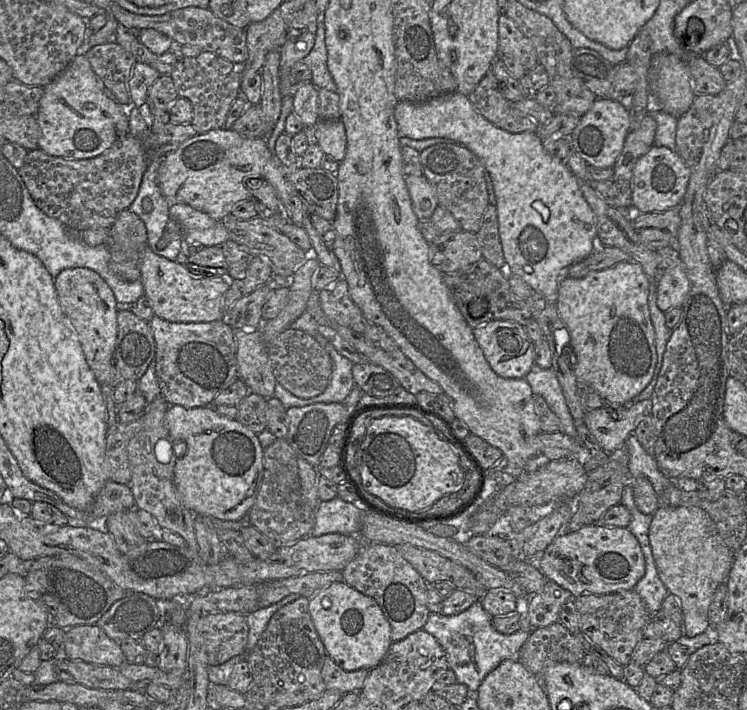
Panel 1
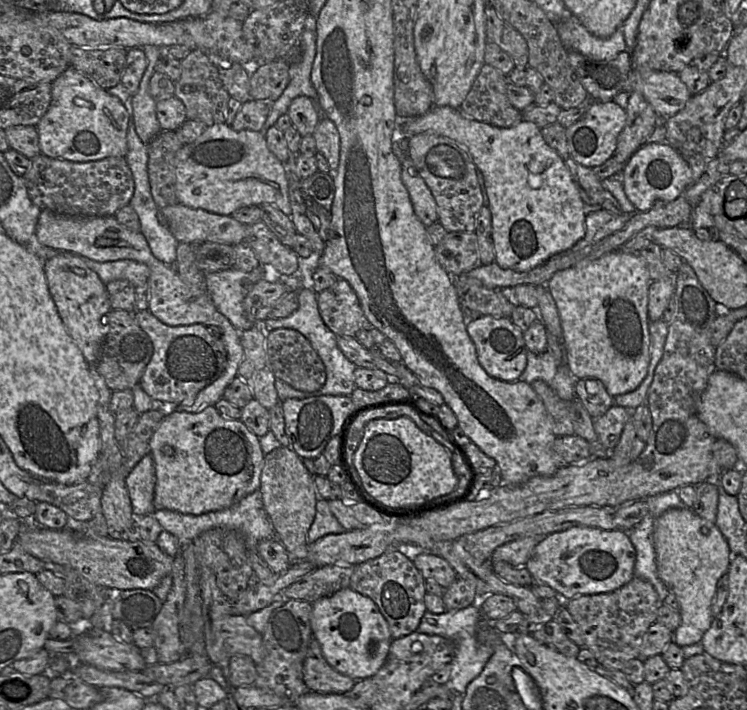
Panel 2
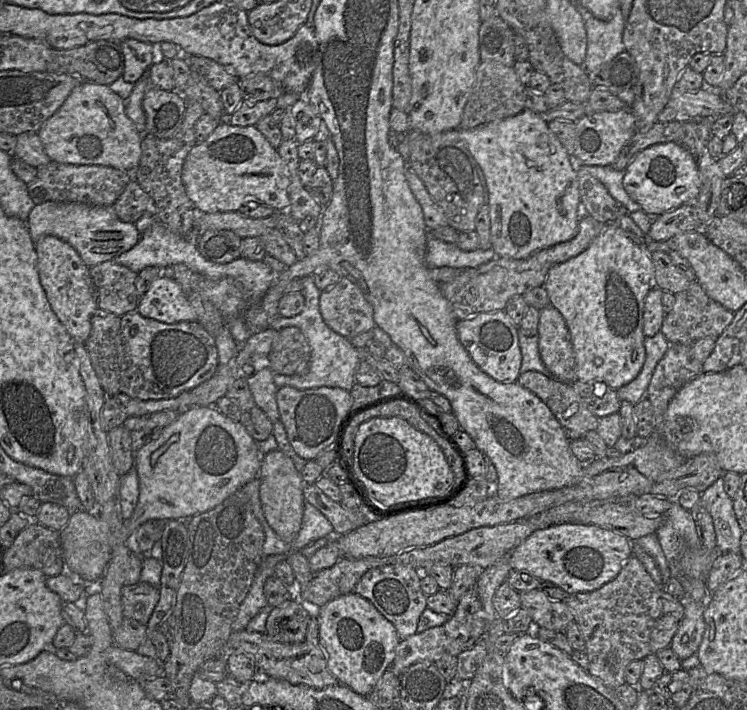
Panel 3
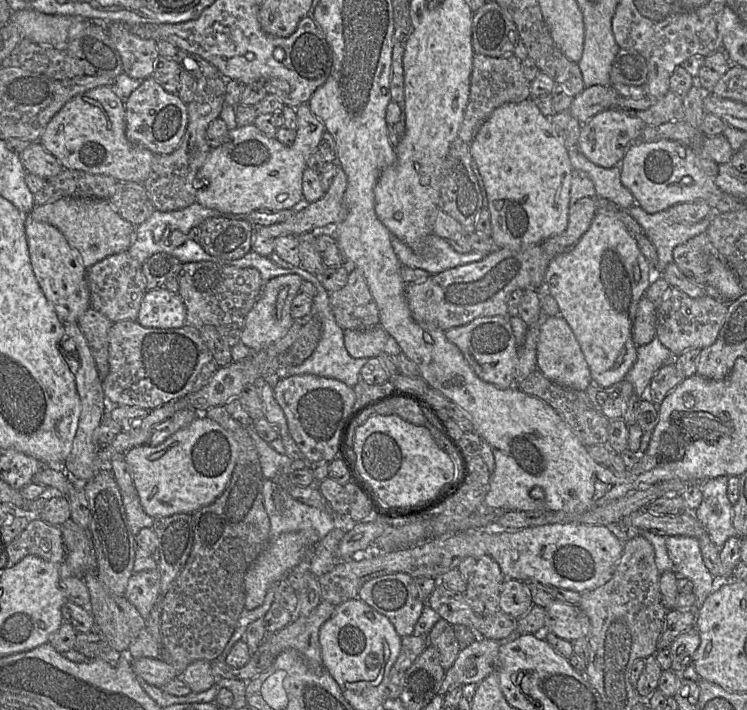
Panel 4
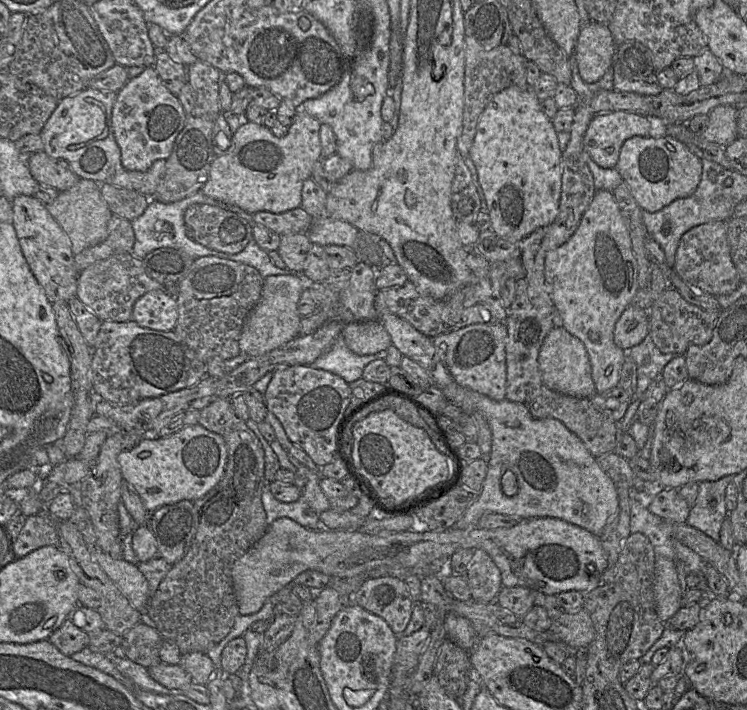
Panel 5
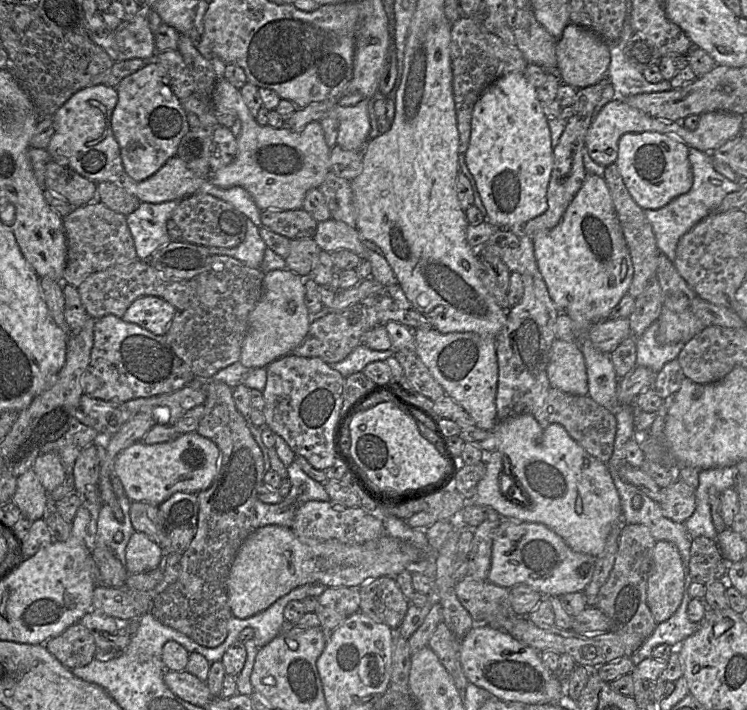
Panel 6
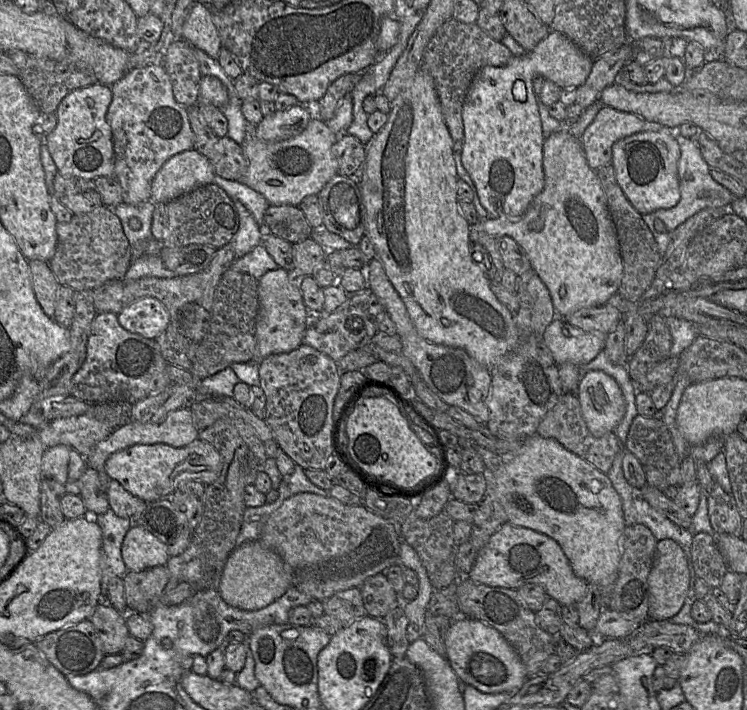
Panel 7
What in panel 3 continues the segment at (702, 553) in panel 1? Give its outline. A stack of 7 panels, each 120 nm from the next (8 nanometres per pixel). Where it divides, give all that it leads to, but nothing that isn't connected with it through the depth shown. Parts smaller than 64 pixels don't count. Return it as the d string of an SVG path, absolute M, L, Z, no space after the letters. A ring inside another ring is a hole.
M686 594L684 600L681 599L679 602L684 606L684 615L679 622L678 630L670 647L683 661L696 654L702 642L705 631L704 610L706 601L695 601Z

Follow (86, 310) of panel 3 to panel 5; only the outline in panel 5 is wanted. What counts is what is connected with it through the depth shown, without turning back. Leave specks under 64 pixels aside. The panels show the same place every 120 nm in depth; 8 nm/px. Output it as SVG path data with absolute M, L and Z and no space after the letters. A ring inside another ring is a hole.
M19 195L11 201L13 227L23 256L50 303L68 302L77 296L78 275L71 242L48 212L46 205L34 196Z

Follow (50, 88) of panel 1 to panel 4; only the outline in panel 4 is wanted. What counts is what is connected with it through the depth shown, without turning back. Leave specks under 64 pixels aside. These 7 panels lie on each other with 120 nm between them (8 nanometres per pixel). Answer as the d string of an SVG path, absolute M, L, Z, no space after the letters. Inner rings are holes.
M109 86L80 93L51 118L39 138L63 169L111 176L119 182L142 183L149 175L154 153L130 142L125 135L125 106Z

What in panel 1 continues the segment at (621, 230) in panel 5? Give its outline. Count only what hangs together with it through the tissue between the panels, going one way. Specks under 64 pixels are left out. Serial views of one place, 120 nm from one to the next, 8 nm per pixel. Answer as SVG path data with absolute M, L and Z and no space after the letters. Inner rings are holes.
M621 261L612 267L590 272L582 278L565 277L558 282L556 306L570 333L570 343L576 356L576 377L592 386L607 404L628 406L653 377L657 352L648 295L648 277L642 266L635 261Z

